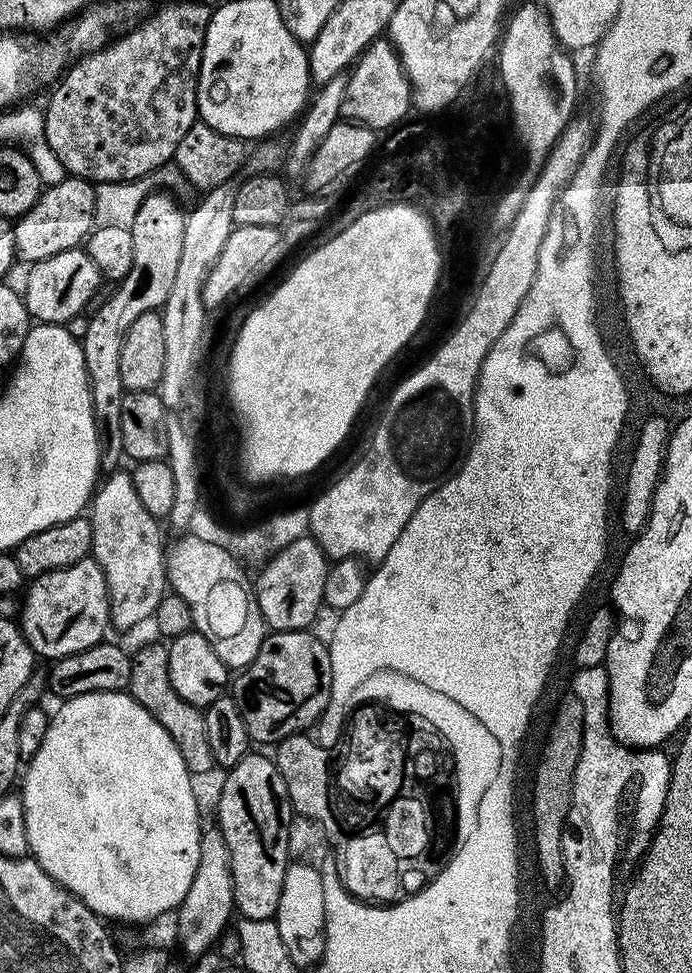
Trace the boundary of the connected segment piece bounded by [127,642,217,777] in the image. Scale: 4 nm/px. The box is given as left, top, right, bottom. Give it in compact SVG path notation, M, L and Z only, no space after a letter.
M167 643L150 644L134 652L127 691L156 719L162 730L166 730L166 734L174 738L174 746L178 746L178 754L182 754L182 762L186 762L189 773L197 777L204 776L217 767L214 753L210 751L210 741L206 736L203 711L180 698L170 684Z

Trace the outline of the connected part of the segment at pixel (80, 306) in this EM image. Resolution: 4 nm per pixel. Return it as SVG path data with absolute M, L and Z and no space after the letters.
M79 247L38 261L27 271L28 277L24 280L24 288L22 287L24 305L28 307L29 317L42 324L67 325L69 320L85 311L84 307L91 302L92 295L102 285L98 266L94 266L94 262L90 262L88 255Z

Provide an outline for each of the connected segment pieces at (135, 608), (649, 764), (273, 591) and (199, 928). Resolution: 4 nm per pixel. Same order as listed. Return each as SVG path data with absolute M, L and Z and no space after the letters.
M131 471L110 472L104 479L95 489L94 499L90 504L90 556L98 562L106 578L111 627L125 630L137 625L142 619L155 617L156 608L166 595L166 589L169 587L166 543L164 544L163 538L160 537L160 528L156 525L159 524L157 517L152 516L150 510L142 506L142 502L138 502Z
M583 730L581 754L575 766L572 796L620 796L629 810L634 809L636 828L648 828L660 822L662 802L666 802L666 790L670 786L672 760L664 757L660 750L628 748L614 738L612 730Z
M307 534L290 542L284 549L271 553L267 560L268 565L254 580L254 604L259 608L265 625L273 632L311 629L316 615L325 607L323 591L330 561L322 546Z
M205 825L201 829L199 842L198 869L186 898L177 909L178 938L188 956L202 955L223 932L230 916L234 914L233 878L230 870L229 848L219 825Z

